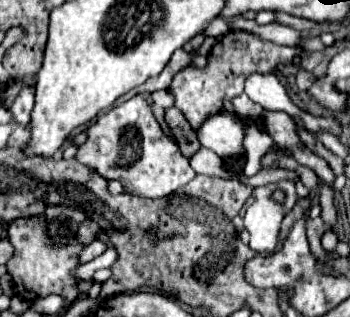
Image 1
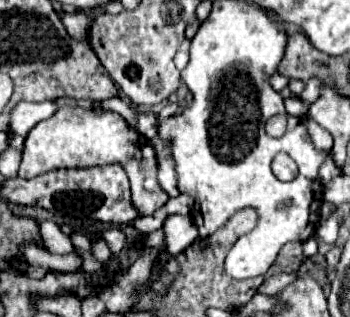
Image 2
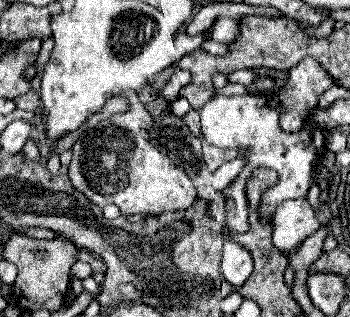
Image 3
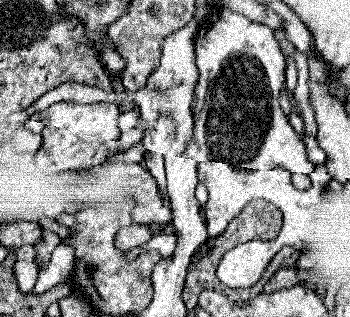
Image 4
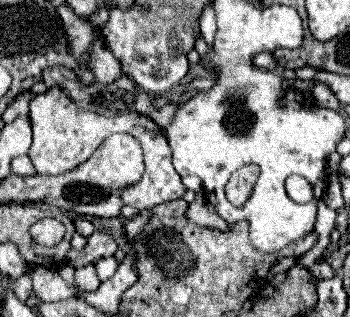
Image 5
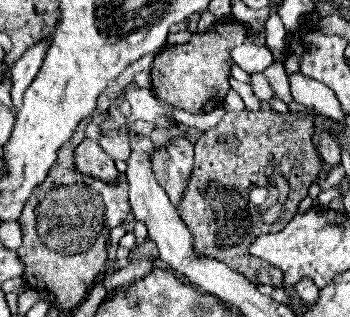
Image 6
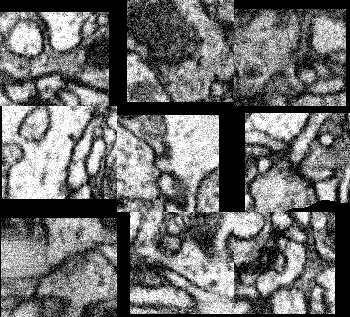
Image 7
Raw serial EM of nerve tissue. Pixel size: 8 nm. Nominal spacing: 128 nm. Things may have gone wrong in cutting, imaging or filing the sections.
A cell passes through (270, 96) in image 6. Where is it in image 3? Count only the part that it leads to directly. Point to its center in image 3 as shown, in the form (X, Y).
(300, 93)

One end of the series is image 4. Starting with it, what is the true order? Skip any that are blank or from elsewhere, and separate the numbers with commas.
4, 2, 5, 7, 3, 1, 6

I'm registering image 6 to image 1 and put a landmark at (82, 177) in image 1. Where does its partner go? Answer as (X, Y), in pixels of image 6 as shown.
(86, 165)

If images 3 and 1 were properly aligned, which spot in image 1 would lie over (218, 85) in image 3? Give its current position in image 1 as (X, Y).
(219, 99)

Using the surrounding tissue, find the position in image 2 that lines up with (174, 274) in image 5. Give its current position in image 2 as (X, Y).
(161, 286)

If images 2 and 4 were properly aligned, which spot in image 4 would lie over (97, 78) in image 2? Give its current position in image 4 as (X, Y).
(99, 70)

